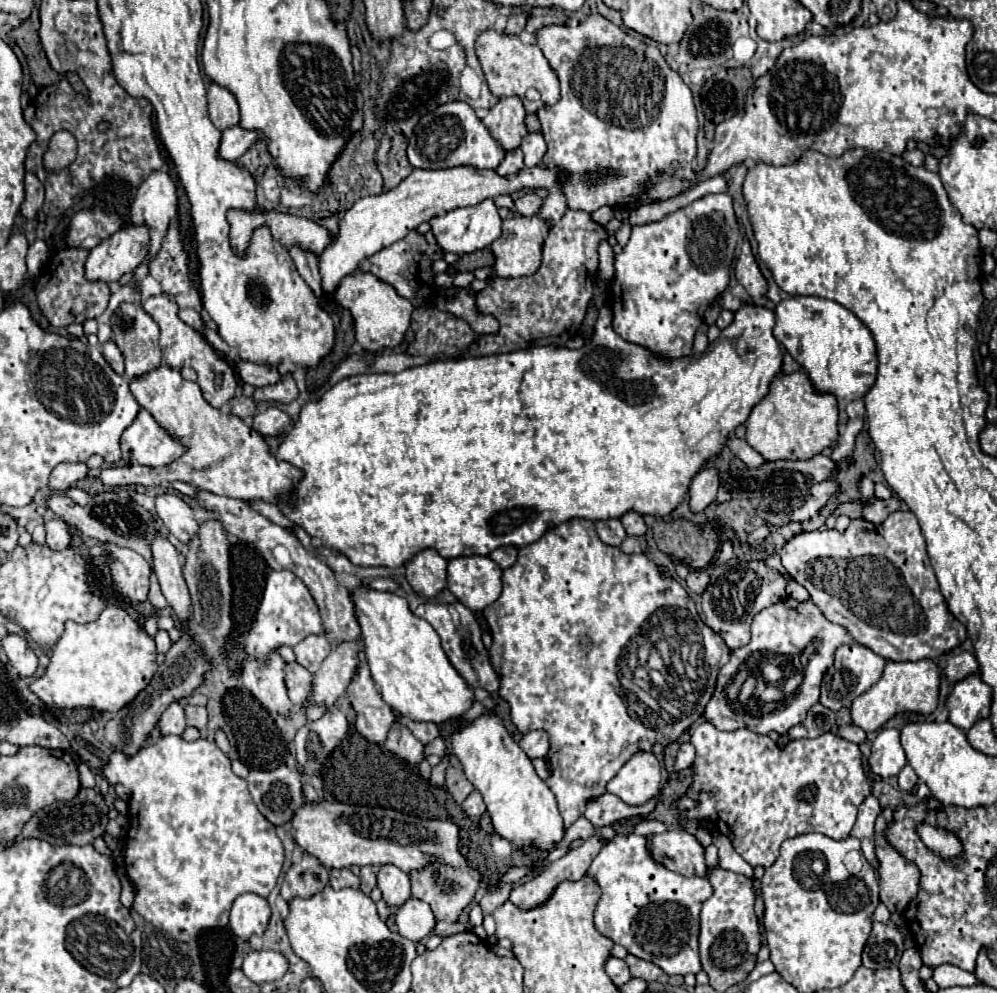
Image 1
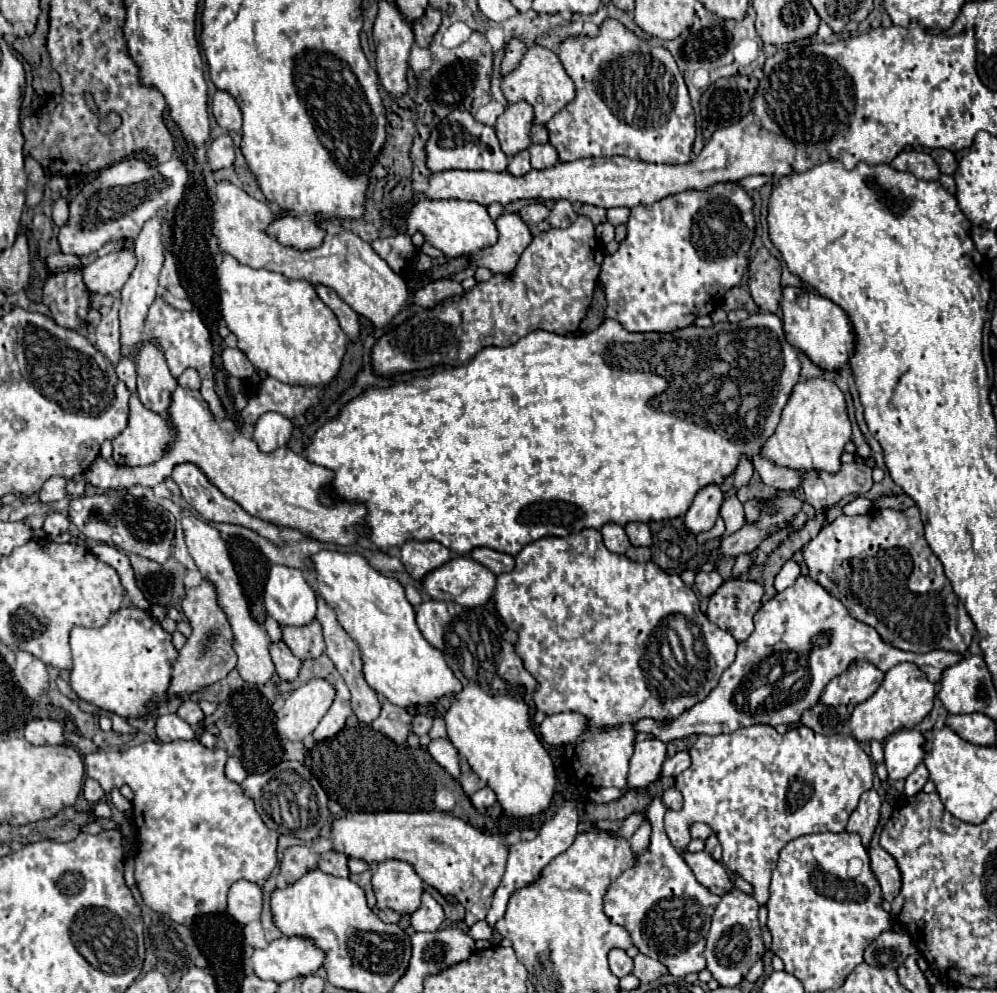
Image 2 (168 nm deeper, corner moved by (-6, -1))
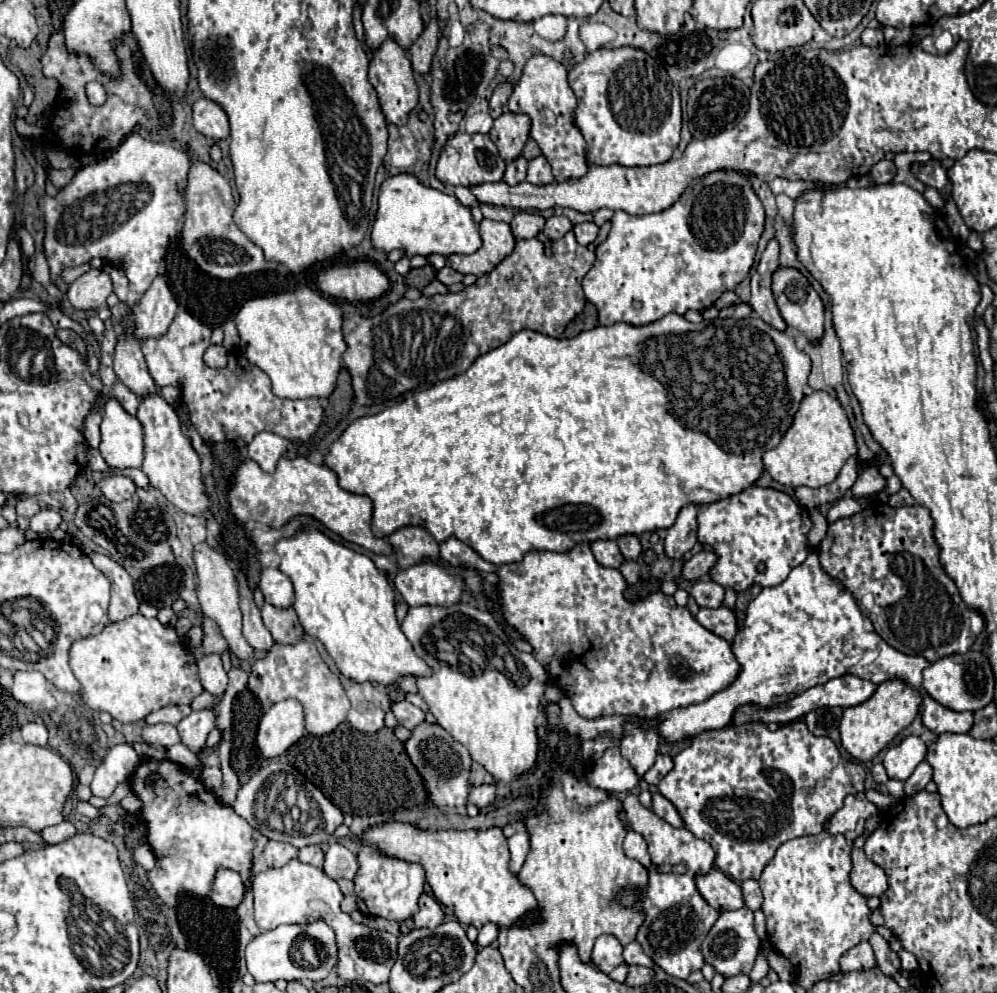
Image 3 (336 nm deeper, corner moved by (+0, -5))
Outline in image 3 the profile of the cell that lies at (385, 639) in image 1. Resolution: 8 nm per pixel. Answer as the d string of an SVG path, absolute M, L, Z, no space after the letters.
M306 529L300 531L292 539L282 539L276 545L276 553L280 555L280 571L286 573L294 583L294 611L298 613L298 619L308 635L314 635L322 641L326 647L330 659L340 669L340 673L354 681L354 683L374 683L382 687L398 685L404 677L430 677L432 669L424 659L420 659L412 643L406 639L406 635L400 629L400 623L396 621L396 607L394 607L394 589L390 587L388 579L376 569L372 559L368 559L362 553L352 551L350 547L344 547L342 543L336 543L328 539L324 533Z

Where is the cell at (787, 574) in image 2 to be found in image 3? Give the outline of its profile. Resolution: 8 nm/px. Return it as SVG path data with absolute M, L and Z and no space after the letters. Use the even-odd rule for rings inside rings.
M748 487L736 495L706 505L698 515L698 541L712 545L718 555L710 577L722 587L734 587L742 592L754 581L762 587L776 587L786 575L804 563L808 557L806 535L812 527L808 511L798 505L788 493L764 487ZM764 562L766 569L757 573L757 565ZM756 575L756 577L754 577Z

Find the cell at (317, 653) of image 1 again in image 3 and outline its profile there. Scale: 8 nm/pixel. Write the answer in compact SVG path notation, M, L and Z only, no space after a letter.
M264 603L262 619L276 643L294 645L304 639L304 629L302 629L298 615L292 607L290 609L276 609L276 607Z

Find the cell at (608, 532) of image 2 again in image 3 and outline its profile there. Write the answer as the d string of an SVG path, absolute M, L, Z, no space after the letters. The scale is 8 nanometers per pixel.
M598 539L598 541L592 541L590 547L598 563L602 563L604 567L620 567L620 563L624 561L614 539Z

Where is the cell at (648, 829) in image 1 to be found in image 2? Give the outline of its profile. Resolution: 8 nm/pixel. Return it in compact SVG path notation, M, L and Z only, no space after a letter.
M644 823L632 837L630 837L630 845L632 845L632 851L634 853L640 853L640 851L646 851L648 843L650 843L650 823Z

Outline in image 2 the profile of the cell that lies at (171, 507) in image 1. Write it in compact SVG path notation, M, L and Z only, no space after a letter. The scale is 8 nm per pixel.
M188 511L182 513L182 527L184 527L184 533L186 533L186 545L188 545L188 551L190 551L192 559L194 559L194 563L198 565L202 577L208 579L214 585L218 605L226 613L226 617L230 621L230 627L232 627L232 633L234 633L232 647L234 647L234 651L238 655L236 669L238 669L240 677L244 681L248 681L248 683L268 683L272 679L274 671L276 671L274 663L270 659L270 651L268 651L270 637L268 637L264 625L258 625L250 615L248 601L244 597L244 591L242 591L242 585L238 581L238 575L234 571L234 565L230 561L228 547L226 547L224 539L220 537L218 529L214 529L212 525L208 525L206 521L194 517Z

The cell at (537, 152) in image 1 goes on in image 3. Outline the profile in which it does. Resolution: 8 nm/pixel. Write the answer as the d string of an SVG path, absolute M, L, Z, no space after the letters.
M540 155L540 157L536 157L536 159L530 161L526 181L534 183L534 185L546 185L546 183L554 181L552 167L550 167L550 163L548 163L548 159L544 155Z

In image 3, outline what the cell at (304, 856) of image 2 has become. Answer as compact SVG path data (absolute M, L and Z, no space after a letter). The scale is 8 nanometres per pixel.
M268 841L266 849L264 849L264 859L268 863L268 867L282 867L288 861L298 857L298 849L290 843L282 843L282 841Z

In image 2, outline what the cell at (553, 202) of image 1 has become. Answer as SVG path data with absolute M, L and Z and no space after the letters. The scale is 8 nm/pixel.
M556 201L552 213L550 213L550 225L552 227L570 227L574 221L576 221L576 213L572 209L572 203L570 201Z

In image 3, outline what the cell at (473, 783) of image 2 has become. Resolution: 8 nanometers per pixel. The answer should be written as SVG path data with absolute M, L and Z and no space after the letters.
M474 763L472 771L470 771L470 785L478 785L478 781L486 781L486 779L488 779L488 783L492 783L490 773L486 773L478 763Z

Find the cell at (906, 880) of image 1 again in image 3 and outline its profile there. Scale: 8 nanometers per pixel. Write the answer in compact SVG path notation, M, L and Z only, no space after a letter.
M872 815L866 821L864 833L854 841L852 845L852 885L858 893L866 897L882 897L888 889L888 877L882 867L878 867L874 861L870 861L864 853L864 841L868 835L878 827L878 815Z

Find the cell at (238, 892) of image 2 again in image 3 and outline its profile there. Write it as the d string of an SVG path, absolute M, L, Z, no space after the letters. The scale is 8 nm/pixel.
M222 869L214 879L214 887L210 899L224 909L238 909L244 901L244 883L236 871Z

